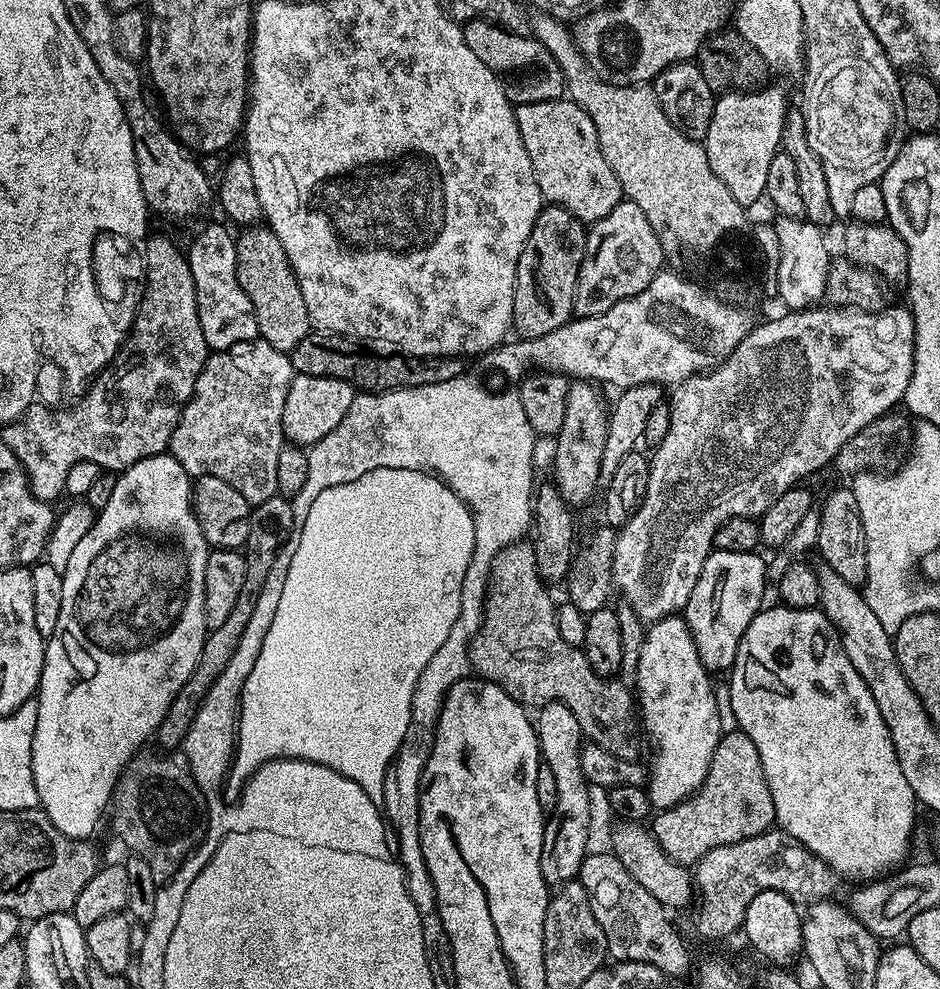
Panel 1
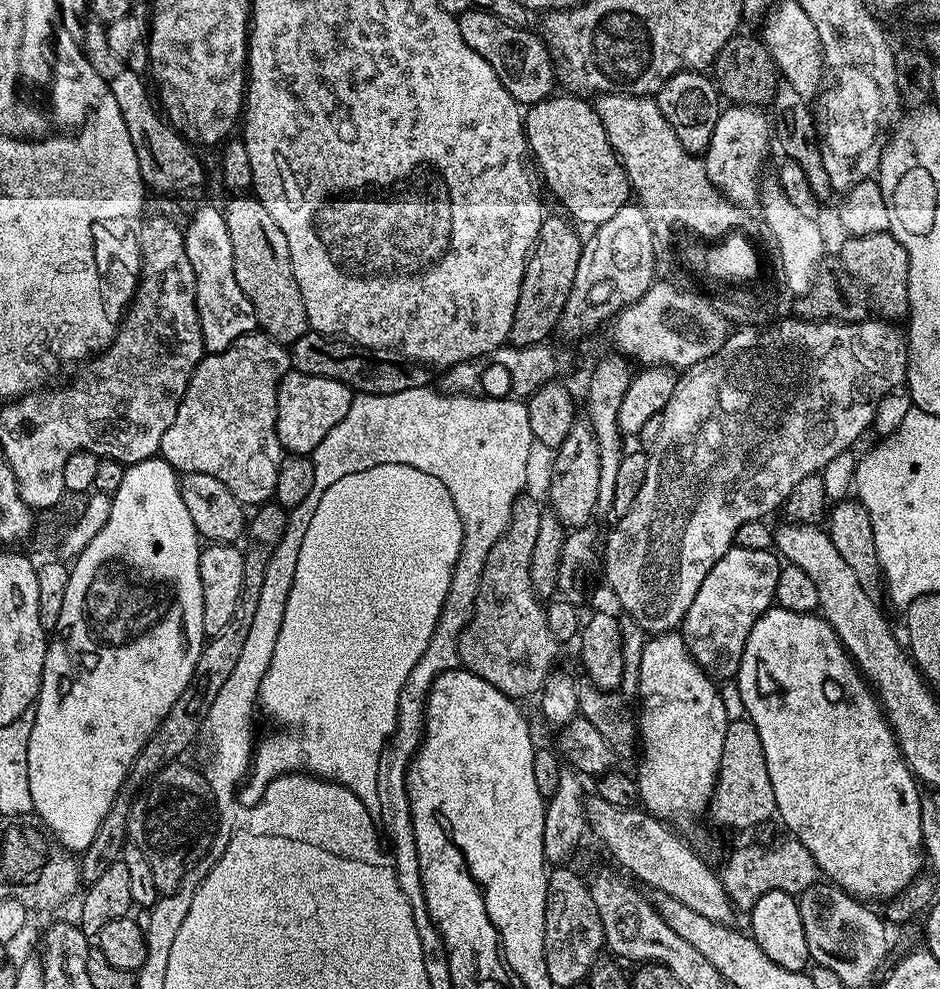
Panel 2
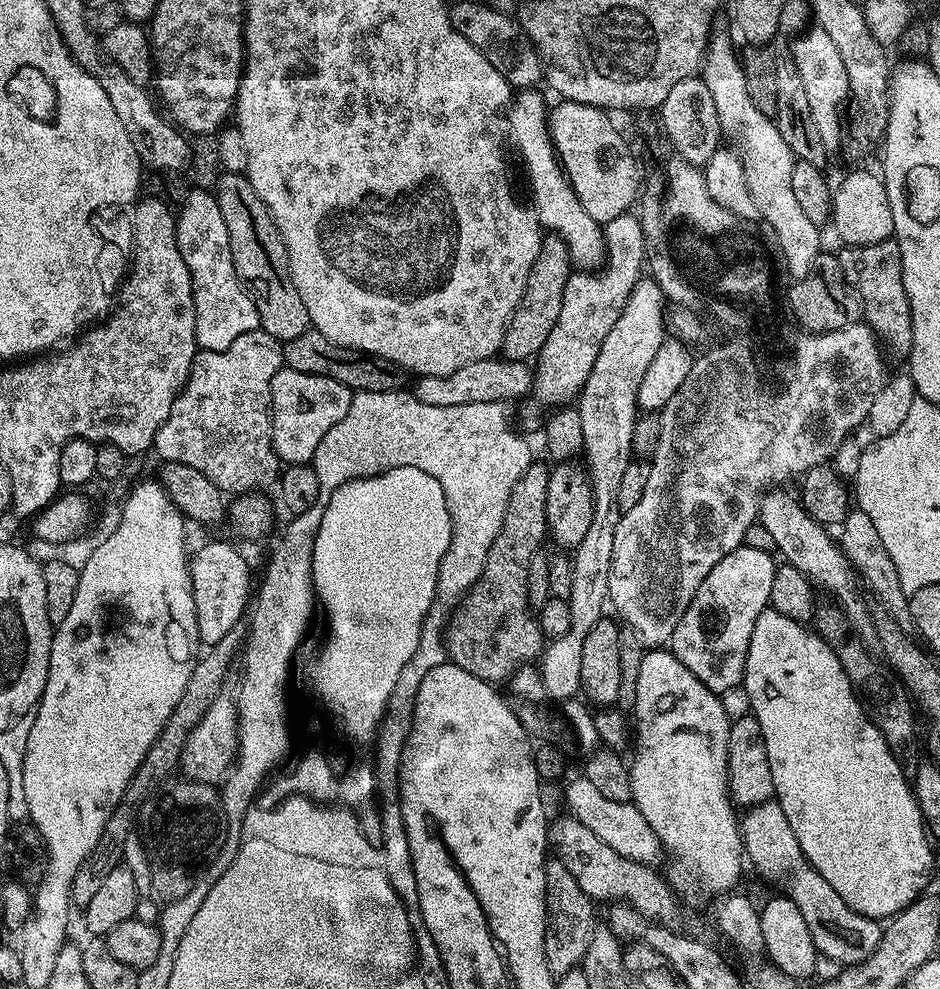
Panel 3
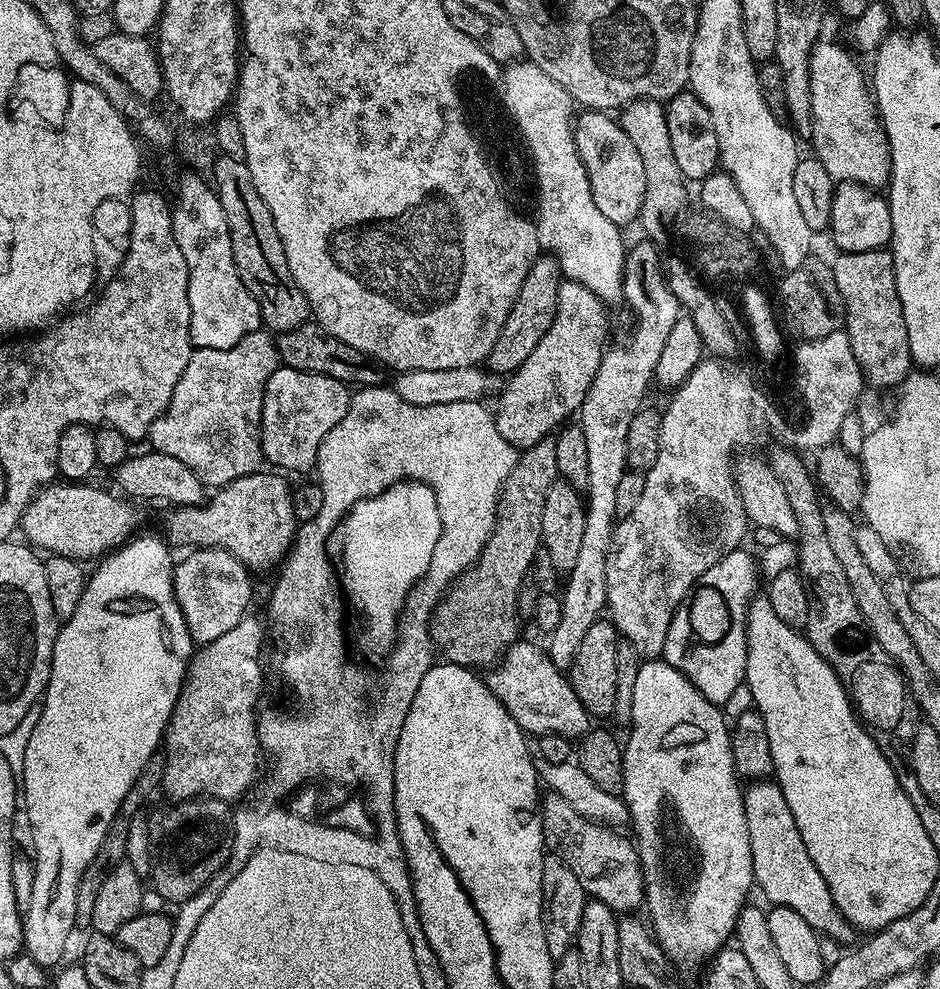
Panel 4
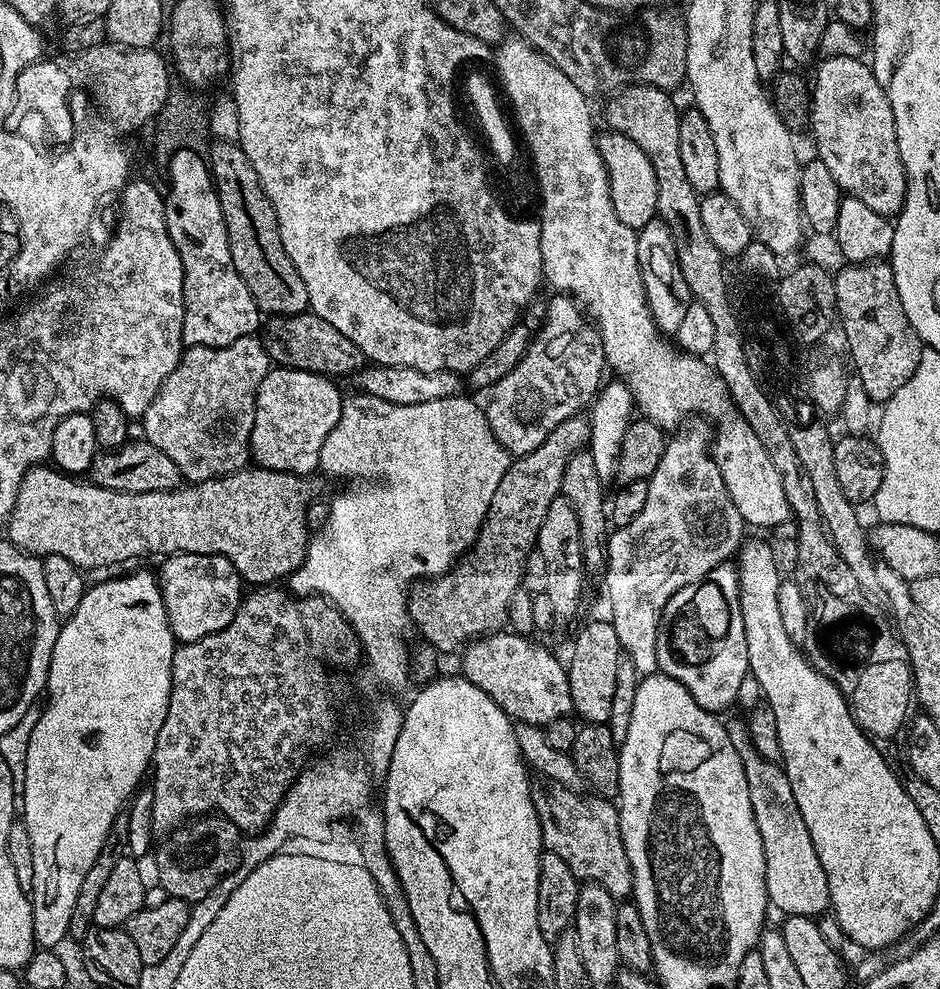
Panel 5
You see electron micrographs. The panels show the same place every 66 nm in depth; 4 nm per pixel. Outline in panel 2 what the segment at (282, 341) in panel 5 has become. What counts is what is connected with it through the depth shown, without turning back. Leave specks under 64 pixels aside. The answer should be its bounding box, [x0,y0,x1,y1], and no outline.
[290,330,433,396]

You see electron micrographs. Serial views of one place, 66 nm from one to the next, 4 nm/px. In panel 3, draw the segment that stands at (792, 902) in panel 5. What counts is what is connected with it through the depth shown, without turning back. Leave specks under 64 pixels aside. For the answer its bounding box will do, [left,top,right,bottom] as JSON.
[740,798,881,966]

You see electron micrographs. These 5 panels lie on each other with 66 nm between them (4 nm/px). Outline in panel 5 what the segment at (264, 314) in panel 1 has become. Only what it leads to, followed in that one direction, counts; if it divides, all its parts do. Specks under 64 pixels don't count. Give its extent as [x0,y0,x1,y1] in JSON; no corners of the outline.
[206,140,309,316]

